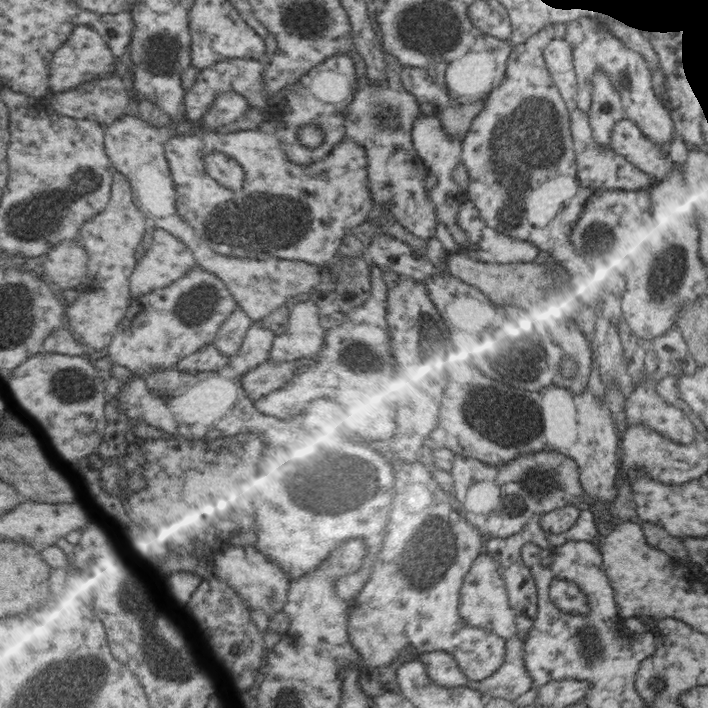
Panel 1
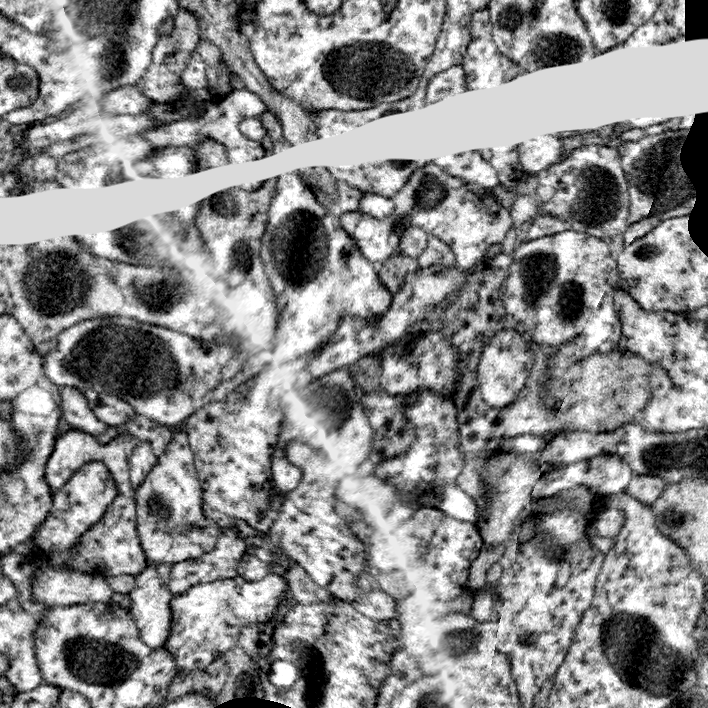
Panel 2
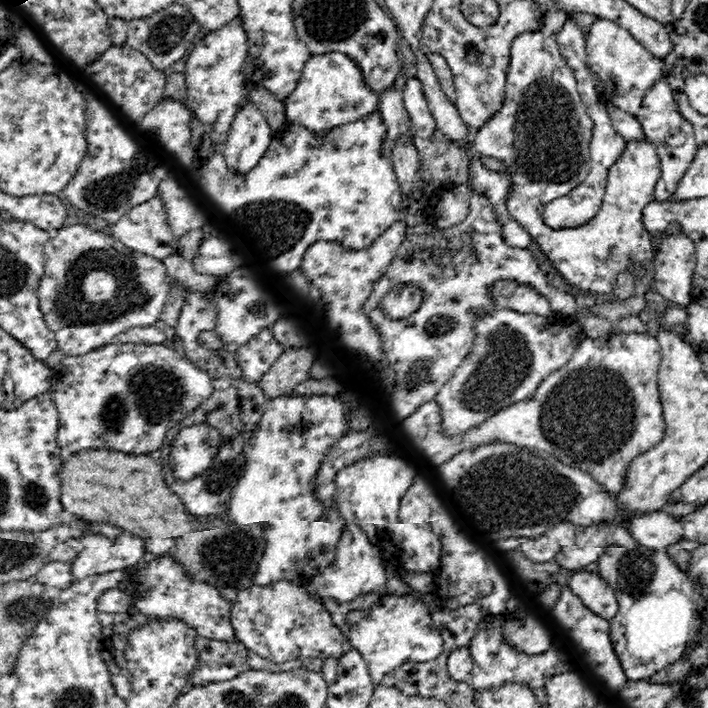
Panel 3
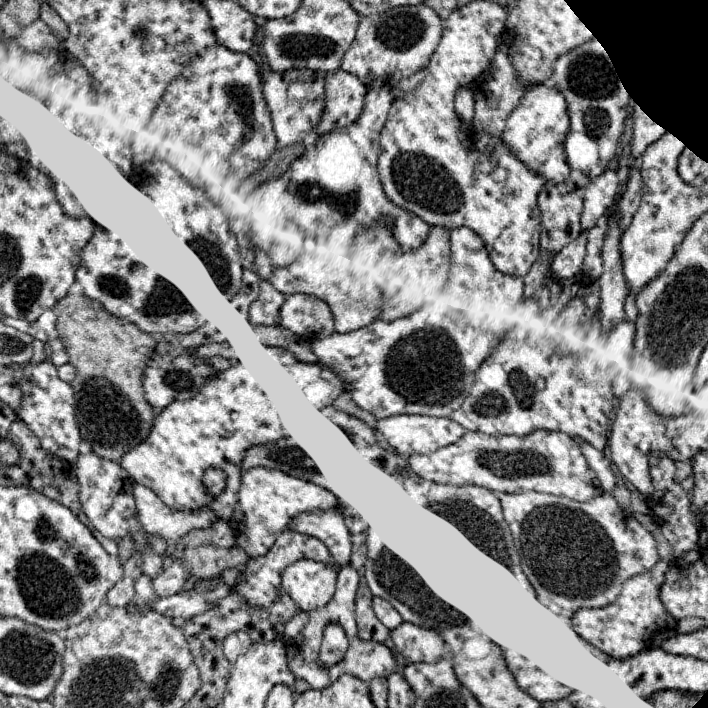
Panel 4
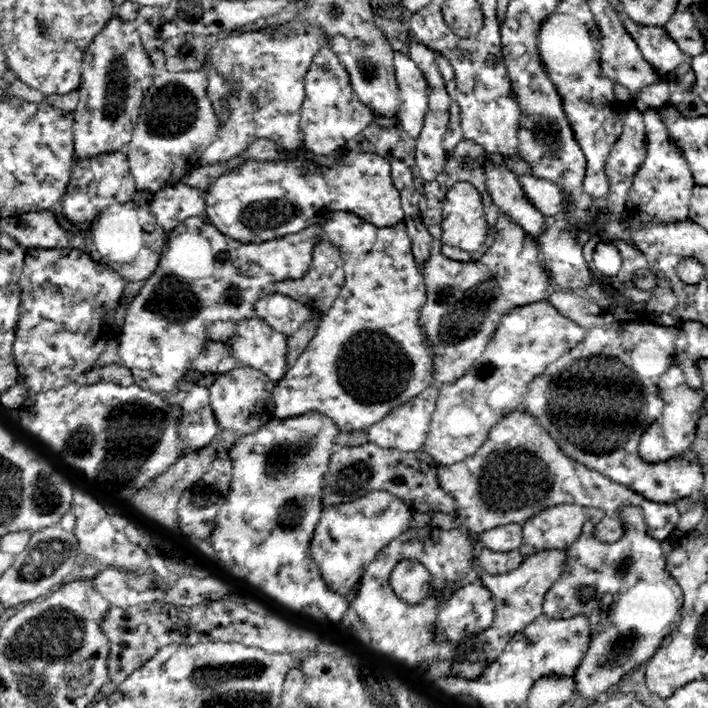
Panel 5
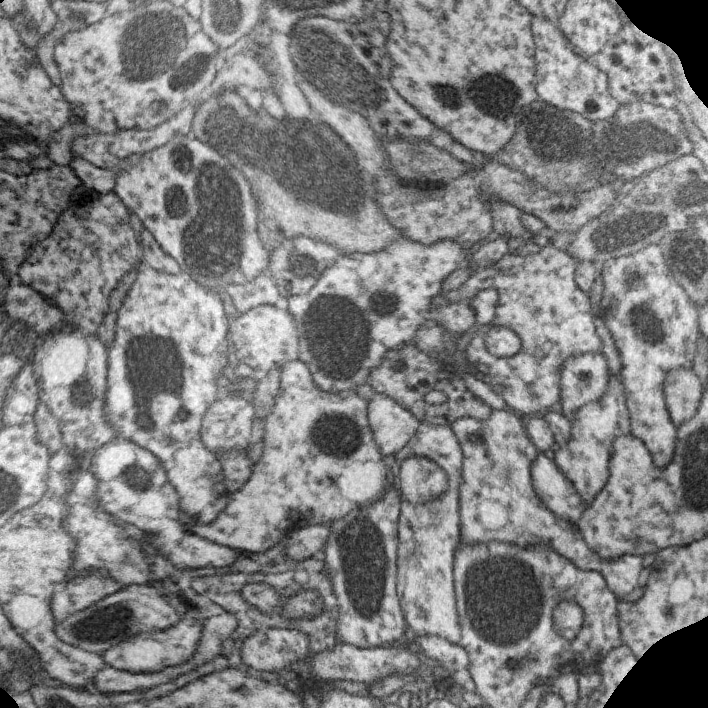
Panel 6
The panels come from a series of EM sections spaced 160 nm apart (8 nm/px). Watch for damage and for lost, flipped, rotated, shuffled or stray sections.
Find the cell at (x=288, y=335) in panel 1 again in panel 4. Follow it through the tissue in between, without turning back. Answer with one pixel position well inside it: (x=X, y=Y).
(x=340, y=275)

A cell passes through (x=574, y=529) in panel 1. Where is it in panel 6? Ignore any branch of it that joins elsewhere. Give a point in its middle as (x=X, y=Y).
(x=551, y=484)

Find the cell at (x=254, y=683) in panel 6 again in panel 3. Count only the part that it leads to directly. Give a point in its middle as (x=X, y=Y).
(x=480, y=58)

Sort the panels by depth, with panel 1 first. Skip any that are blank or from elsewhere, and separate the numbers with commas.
1, 2, 3, 4, 5, 6

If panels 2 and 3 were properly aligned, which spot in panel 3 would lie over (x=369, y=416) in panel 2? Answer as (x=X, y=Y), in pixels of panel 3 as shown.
(x=329, y=466)

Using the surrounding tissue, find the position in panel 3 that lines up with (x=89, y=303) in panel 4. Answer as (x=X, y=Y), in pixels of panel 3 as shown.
(x=92, y=471)

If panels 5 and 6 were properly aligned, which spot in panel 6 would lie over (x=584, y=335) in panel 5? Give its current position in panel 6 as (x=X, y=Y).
(x=452, y=640)

